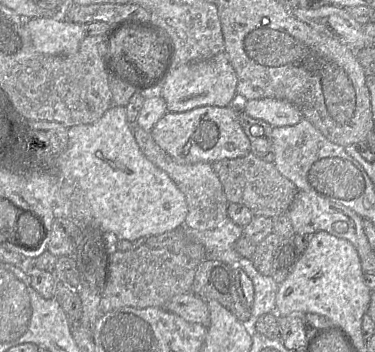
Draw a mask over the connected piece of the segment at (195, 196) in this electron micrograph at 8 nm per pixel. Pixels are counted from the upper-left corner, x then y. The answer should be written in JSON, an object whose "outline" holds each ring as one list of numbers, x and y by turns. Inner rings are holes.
{"outline":[[136,125,133,128,133,133,135,141,144,156,155,166,166,172,184,194,188,207,188,213,184,221,185,227,198,231,212,230,228,218,227,207,229,202,226,199,218,176,213,171,212,164,206,162,195,164,178,163,156,144,151,132,147,132]]}

